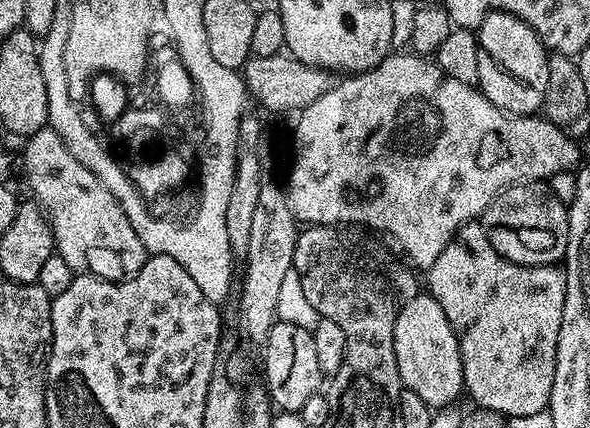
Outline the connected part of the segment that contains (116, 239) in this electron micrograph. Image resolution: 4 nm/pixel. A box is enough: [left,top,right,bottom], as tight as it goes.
[19,129,147,279]

